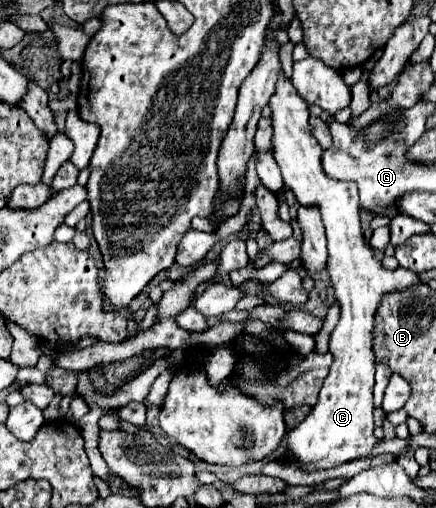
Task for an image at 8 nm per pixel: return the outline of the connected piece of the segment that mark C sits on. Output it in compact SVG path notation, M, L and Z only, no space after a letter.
M279 74L277 88L269 100L269 106L273 110L271 118L275 130L275 160L281 168L285 186L291 186L297 202L301 206L315 206L321 212L329 246L327 270L331 276L335 298L341 304L341 318L329 340L329 352L335 356L335 362L331 364L331 372L319 392L317 406L297 428L287 434L287 458L297 462L297 468L303 472L329 470L353 458L367 456L379 442L373 436L375 356L371 328L383 294L419 284L419 278L415 272L409 272L405 268L397 268L395 272L385 270L377 260L373 248L367 246L359 218L361 208L357 184L337 182L325 176L321 168L323 148L311 134L307 122L307 104L305 100L301 100L293 84L283 74Z

